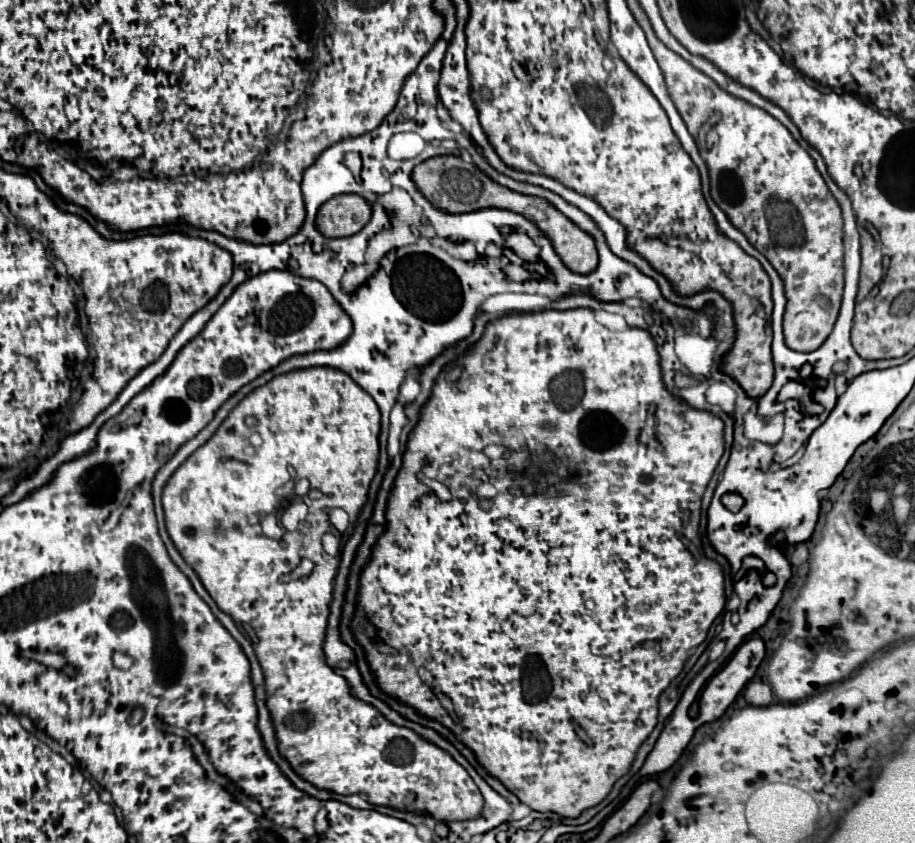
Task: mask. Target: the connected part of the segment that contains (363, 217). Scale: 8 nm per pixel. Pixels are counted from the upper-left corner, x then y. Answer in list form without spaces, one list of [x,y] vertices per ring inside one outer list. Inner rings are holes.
[[[341,194],[327,200],[315,218],[319,232],[327,238],[357,234],[371,218],[371,206],[357,194]]]

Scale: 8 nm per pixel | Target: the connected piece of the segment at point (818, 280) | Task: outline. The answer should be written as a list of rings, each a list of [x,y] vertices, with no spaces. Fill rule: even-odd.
[[[717,86],[717,92],[715,92],[715,102],[713,100],[707,100],[707,106],[705,108],[697,108],[697,110],[703,110],[703,112],[697,112],[699,116],[695,118],[685,118],[685,124],[687,129],[693,138],[697,138],[697,132],[699,128],[717,112],[723,114],[723,118],[711,128],[711,134],[707,134],[707,140],[703,140],[701,148],[701,154],[703,154],[703,160],[707,162],[707,168],[709,168],[709,180],[711,180],[711,198],[715,200],[715,204],[727,214],[727,218],[731,218],[731,224],[741,230],[743,234],[747,234],[747,240],[771,262],[771,266],[775,266],[777,274],[783,278],[783,288],[785,288],[785,298],[787,298],[787,306],[785,306],[785,314],[783,314],[783,336],[785,336],[785,344],[791,348],[791,350],[797,350],[797,352],[813,352],[817,350],[825,340],[827,336],[831,334],[833,330],[833,324],[837,320],[837,314],[839,314],[839,306],[841,306],[841,296],[843,296],[843,218],[841,218],[841,208],[837,204],[837,200],[833,198],[833,194],[829,192],[823,176],[819,174],[817,166],[815,166],[815,160],[807,154],[805,148],[799,146],[799,142],[795,142],[795,138],[791,138],[791,132],[779,122],[775,120],[771,114],[767,114],[765,110],[737,98],[737,96],[731,96],[727,94],[725,90],[721,90]]]

